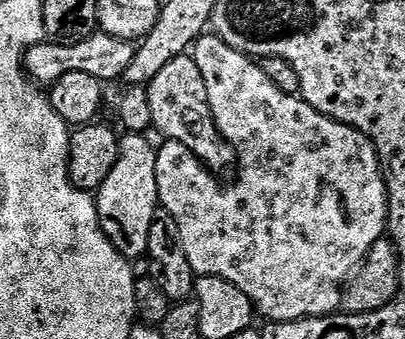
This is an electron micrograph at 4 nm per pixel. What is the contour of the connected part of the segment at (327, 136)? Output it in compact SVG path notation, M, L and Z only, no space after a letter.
M205 33L196 40L194 46L191 48L190 57L198 65L198 73L202 77L202 81L206 81L206 97L208 98L208 108L212 111L212 116L216 122L216 130L222 133L222 137L228 142L234 152L234 163L236 171L236 184L233 187L220 187L220 183L215 174L209 171L205 164L201 163L199 155L186 153L185 148L181 147L177 139L170 139L161 142L156 147L156 172L158 173L158 197L160 198L160 206L166 213L170 213L170 217L174 217L174 221L178 224L178 234L182 236L182 249L186 249L186 258L190 260L192 270L196 272L197 276L209 275L210 277L222 277L226 281L230 281L230 285L238 285L238 289L242 289L242 293L246 293L246 297L250 297L255 314L273 323L289 323L290 321L298 321L299 319L318 319L325 315L331 315L340 307L340 296L337 294L338 289L343 288L344 284L356 274L358 268L363 264L364 260L368 258L368 254L372 251L372 246L385 238L386 228L388 225L388 190L384 184L384 172L380 169L380 156L376 154L374 145L370 142L363 133L358 129L354 129L350 125L342 125L338 121L334 121L330 117L326 117L322 113L318 113L318 109L314 109L306 100L287 95L270 81L266 74L260 68L259 62L253 56L244 55L238 49L234 49L230 45L226 45L226 41L222 41L218 36Z

